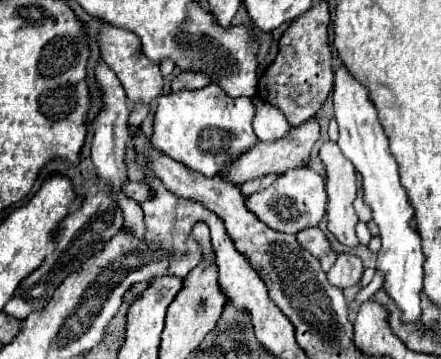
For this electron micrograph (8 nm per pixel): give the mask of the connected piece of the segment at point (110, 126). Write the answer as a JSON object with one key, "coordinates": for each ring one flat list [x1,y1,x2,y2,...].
{"coordinates":[[97,65,97,79,99,79,99,85,103,87,103,101,105,101,105,107,103,111,99,113,99,117,95,119,93,123,93,147,91,147,91,159,93,159,93,165,101,177,101,181,105,185,111,185,115,189,119,189,125,181,127,181,127,167,123,163,123,155,125,155,125,145,129,141,129,133,127,133,127,117,129,117,129,107,127,107,127,95,123,91,123,85,121,81,117,79,117,75,105,65]]}

